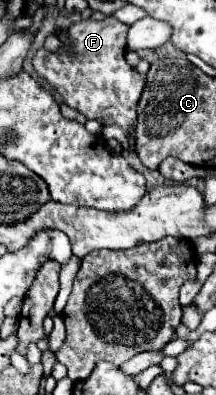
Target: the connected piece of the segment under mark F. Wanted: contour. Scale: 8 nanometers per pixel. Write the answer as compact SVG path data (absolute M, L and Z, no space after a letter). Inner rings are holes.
M116 17L102 21L84 19L66 29L68 43L60 43L58 51L38 49L32 59L36 75L58 93L62 103L78 109L86 119L96 119L102 125L122 127L126 137L136 127L136 109L146 83L146 75L138 73L136 67L126 61L126 31L128 25Z

